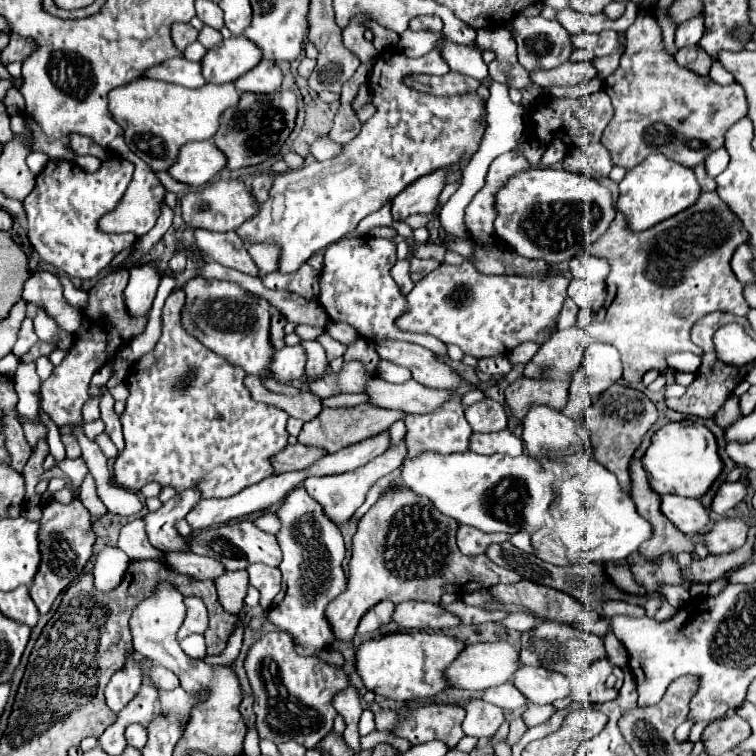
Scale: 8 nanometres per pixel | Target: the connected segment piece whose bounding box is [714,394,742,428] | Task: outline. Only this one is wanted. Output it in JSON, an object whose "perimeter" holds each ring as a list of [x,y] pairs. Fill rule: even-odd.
{"perimeter":[[[730,396],[728,400],[726,400],[726,404],[722,406],[722,410],[716,414],[716,424],[720,426],[720,428],[728,428],[728,426],[732,426],[736,420],[740,420],[742,418],[742,412],[740,412],[740,408],[738,408],[738,396]]]}

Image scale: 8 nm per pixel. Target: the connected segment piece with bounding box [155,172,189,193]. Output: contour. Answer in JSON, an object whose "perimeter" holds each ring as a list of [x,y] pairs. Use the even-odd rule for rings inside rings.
{"perimeter":[[[155,172],[155,174],[158,176],[158,179],[162,182],[167,191],[178,193],[189,188],[188,185],[176,181],[167,172]]]}

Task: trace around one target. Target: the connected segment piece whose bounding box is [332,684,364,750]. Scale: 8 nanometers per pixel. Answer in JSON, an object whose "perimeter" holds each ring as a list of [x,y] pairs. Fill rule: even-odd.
{"perimeter":[[[348,684],[344,690],[336,692],[336,696],[332,698],[332,704],[346,722],[344,738],[350,742],[350,746],[360,750],[360,744],[358,744],[358,738],[360,738],[358,720],[360,720],[360,714],[364,710],[364,706],[362,706],[362,698],[360,698],[358,690],[352,684]]]}

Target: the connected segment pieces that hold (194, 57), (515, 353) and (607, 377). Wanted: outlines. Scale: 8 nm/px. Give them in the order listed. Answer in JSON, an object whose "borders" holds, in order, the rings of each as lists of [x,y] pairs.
{"borders":[[[[192,42],[192,44],[184,50],[184,56],[186,56],[188,60],[192,60],[192,62],[200,62],[200,60],[204,58],[204,54],[206,54],[206,48],[204,48],[200,42]]],[[[526,342],[526,344],[518,346],[518,348],[514,348],[514,350],[508,354],[508,358],[510,358],[510,362],[512,362],[514,366],[516,366],[516,364],[524,366],[536,352],[538,352],[538,344],[536,344],[536,342]]],[[[590,342],[580,370],[574,374],[574,380],[568,390],[568,404],[562,414],[582,420],[586,416],[586,408],[606,386],[612,386],[622,378],[620,354],[614,346],[602,342]]]]}

